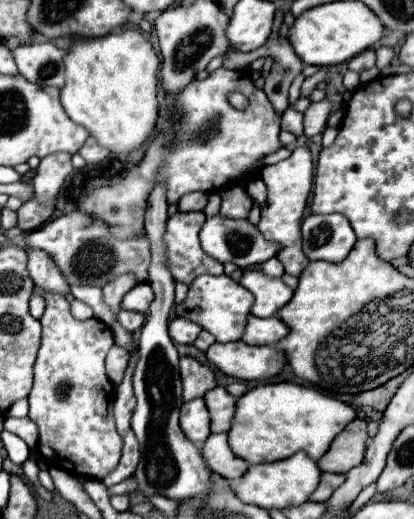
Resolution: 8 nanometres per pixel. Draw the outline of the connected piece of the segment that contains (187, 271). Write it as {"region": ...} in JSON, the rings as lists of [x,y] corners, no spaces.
{"region":[[[174,213],[174,215],[168,215],[168,221],[166,221],[166,233],[164,233],[164,243],[166,243],[166,265],[168,265],[168,271],[172,273],[172,279],[174,283],[186,283],[190,285],[198,275],[222,275],[224,273],[224,267],[220,269],[220,263],[212,257],[208,257],[202,247],[200,247],[200,241],[198,241],[198,233],[204,225],[206,217],[204,213]]]}

